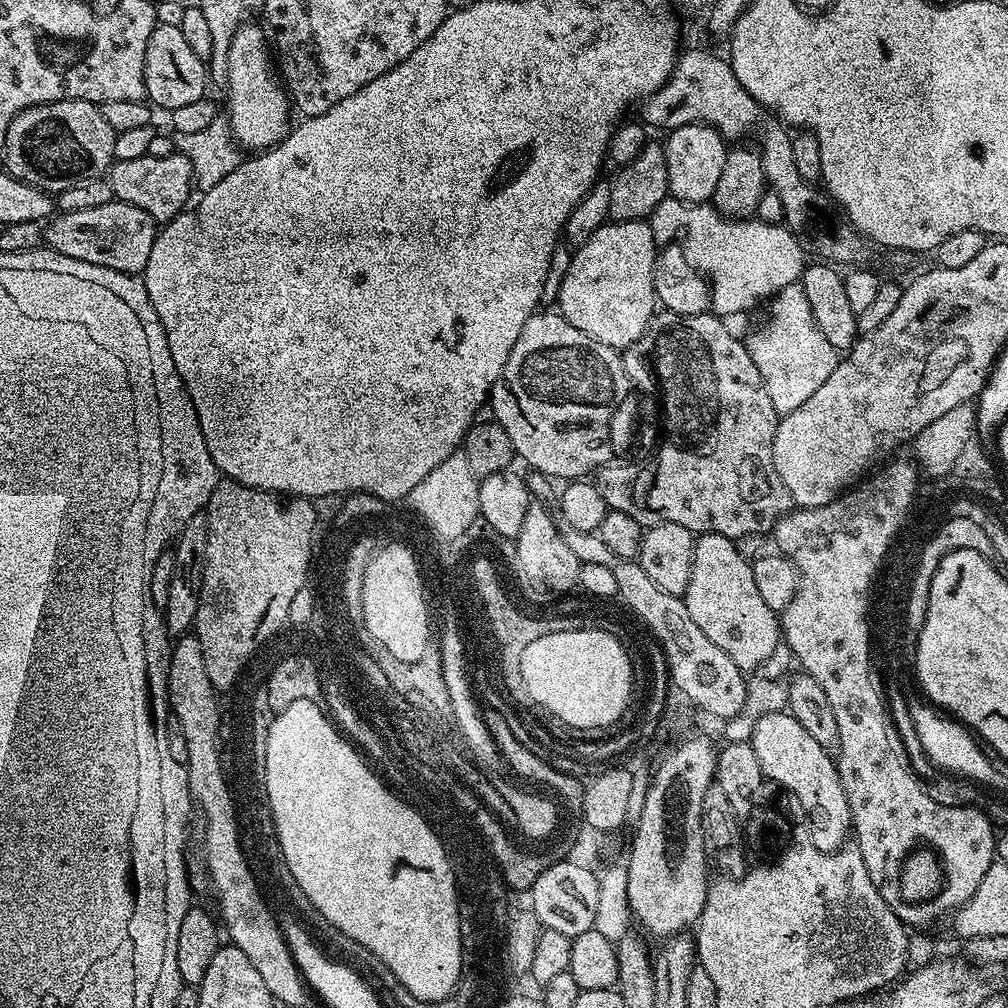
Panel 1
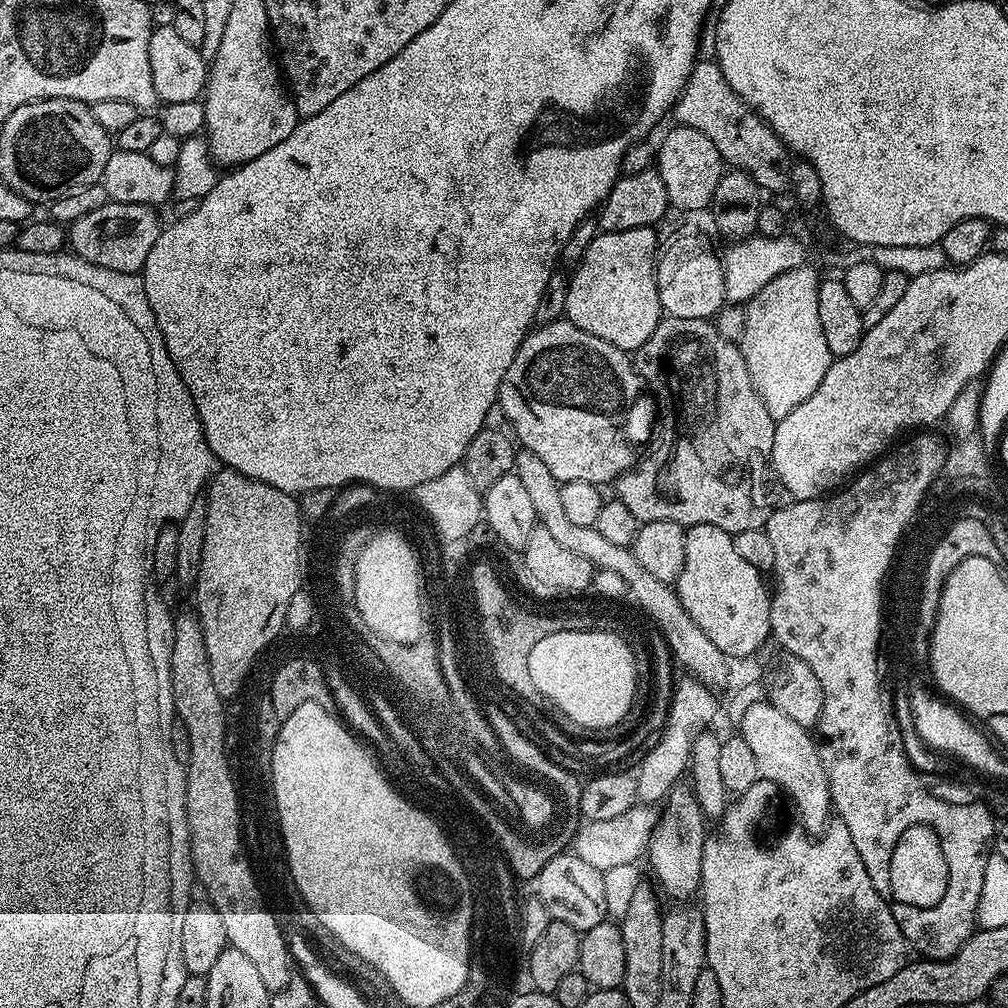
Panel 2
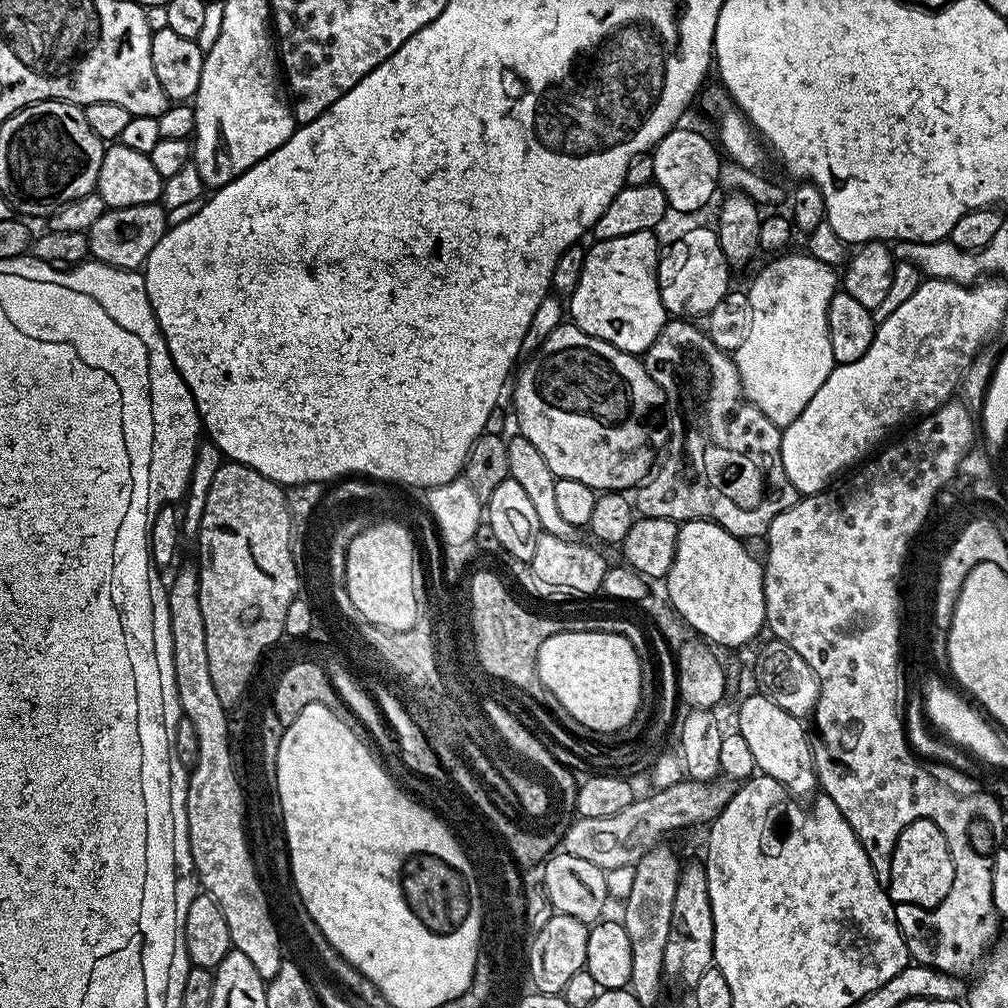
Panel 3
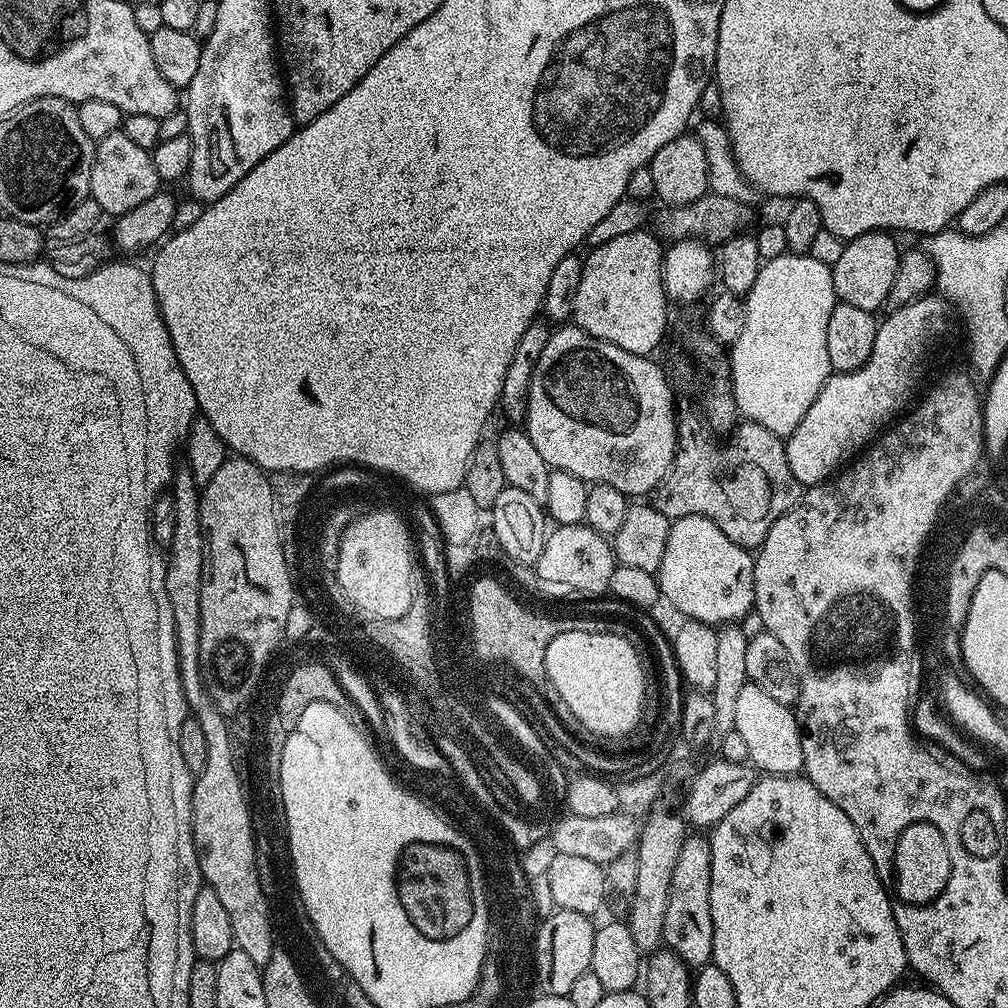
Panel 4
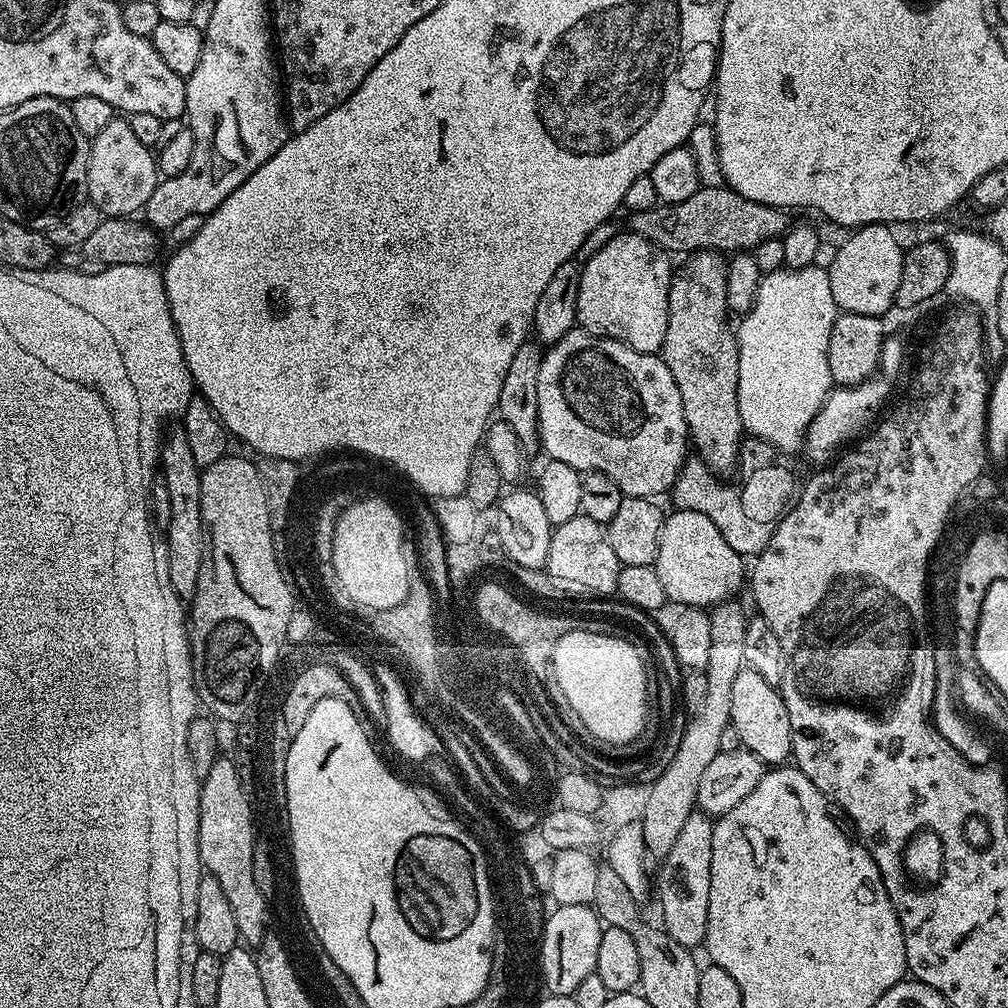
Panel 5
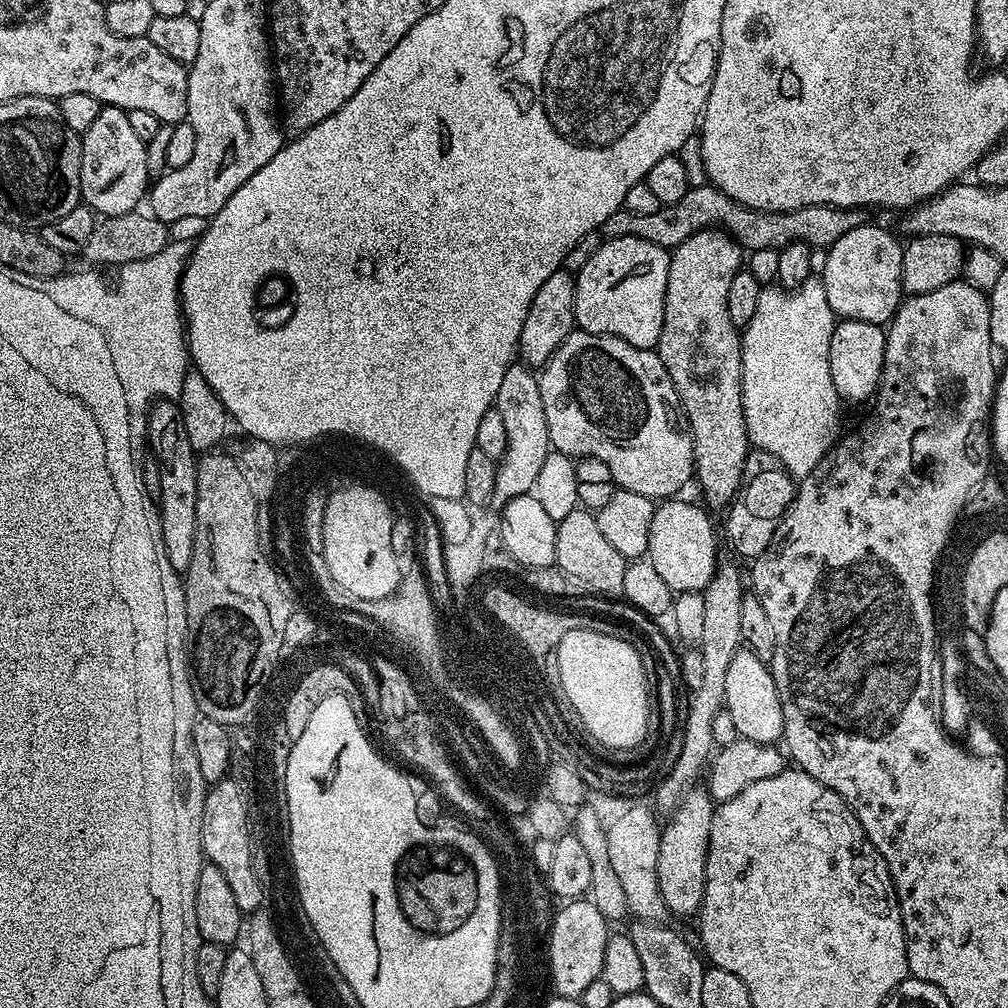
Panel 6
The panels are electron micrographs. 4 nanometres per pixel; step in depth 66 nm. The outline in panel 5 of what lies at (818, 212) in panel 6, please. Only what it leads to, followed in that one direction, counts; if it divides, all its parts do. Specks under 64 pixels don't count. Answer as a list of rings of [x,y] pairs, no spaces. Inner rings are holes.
[[[701,186],[686,202],[659,203],[650,210],[633,212],[627,217],[627,227],[669,254],[691,254],[697,250],[715,250],[721,254],[753,251],[762,242],[779,239],[788,230],[790,219],[783,209],[743,198],[733,188],[719,187]]]

